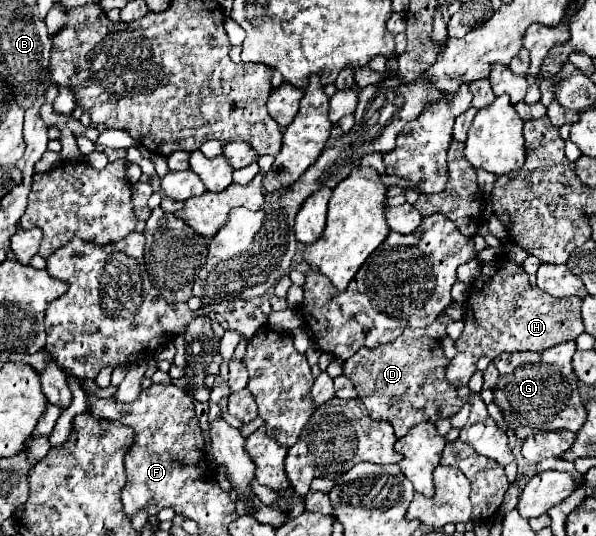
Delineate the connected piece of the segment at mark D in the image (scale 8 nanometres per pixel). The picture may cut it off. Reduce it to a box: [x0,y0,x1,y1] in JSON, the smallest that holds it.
[344,328,462,438]

